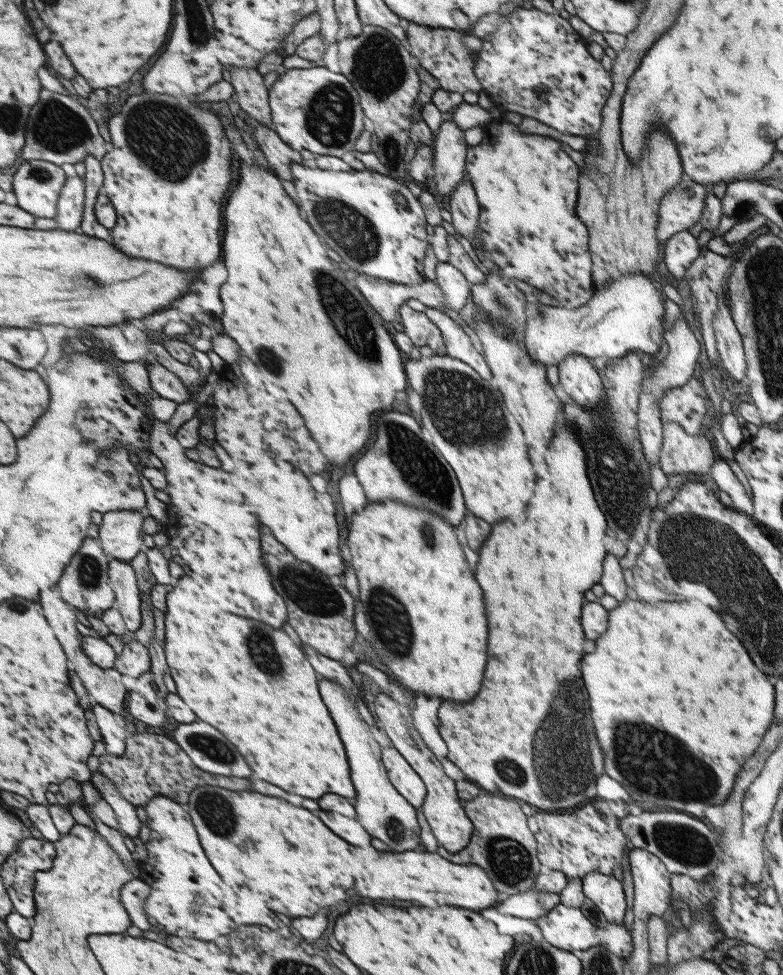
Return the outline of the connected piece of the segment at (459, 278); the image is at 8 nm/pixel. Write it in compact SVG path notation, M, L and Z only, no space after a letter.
M439 262L436 265L436 280L434 281L443 295L447 298L449 306L442 308L448 313L456 314L471 295L471 283L462 275L452 262Z

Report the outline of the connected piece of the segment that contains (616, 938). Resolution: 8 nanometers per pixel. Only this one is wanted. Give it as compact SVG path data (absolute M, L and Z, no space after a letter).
M562 903L557 904L548 914L537 919L537 924L546 942L566 952L581 952L592 946L602 946L626 959L633 944L631 932L624 924L610 924L608 922L606 926L597 927L584 916L580 909L568 907Z

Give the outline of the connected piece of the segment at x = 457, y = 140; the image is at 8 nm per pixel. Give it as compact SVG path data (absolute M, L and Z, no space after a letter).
M447 120L443 122L443 126L438 133L433 134L434 155L434 182L436 182L436 190L441 197L450 195L453 190L463 182L464 172L468 170L468 146L467 140L464 138L464 131L453 121Z

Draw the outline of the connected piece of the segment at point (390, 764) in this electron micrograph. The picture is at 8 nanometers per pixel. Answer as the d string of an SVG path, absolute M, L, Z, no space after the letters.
M384 747L382 762L388 771L390 782L414 808L422 810L427 788L420 775L410 763L394 748Z

